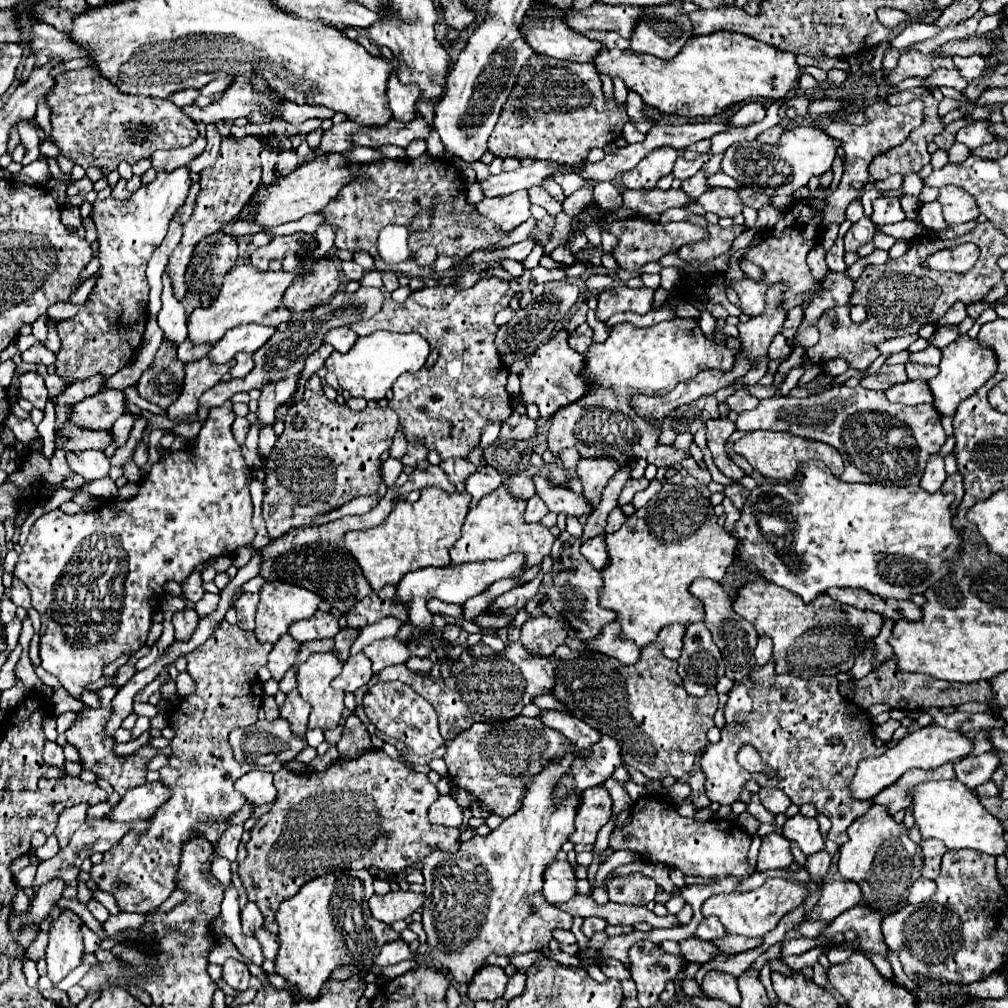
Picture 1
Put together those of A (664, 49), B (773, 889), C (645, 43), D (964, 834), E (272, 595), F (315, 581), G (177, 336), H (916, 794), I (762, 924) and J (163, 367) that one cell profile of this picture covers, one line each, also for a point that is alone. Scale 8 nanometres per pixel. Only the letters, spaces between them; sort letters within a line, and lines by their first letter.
A C
B I
D H
E
F
G
J

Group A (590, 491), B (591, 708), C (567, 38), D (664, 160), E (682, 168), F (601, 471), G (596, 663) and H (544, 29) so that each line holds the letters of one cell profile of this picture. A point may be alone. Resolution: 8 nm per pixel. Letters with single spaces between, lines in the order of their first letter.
A F
B G
C H
D
E

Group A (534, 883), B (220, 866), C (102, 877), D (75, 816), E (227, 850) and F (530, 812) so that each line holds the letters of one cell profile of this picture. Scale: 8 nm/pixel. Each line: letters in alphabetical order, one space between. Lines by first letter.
A F
B
C
D
E

